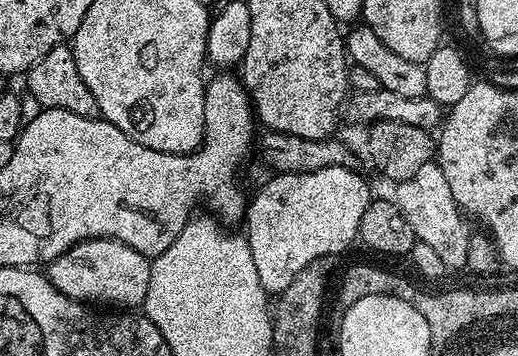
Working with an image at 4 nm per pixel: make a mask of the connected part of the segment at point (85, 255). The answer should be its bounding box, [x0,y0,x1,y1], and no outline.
[47,238,151,308]

